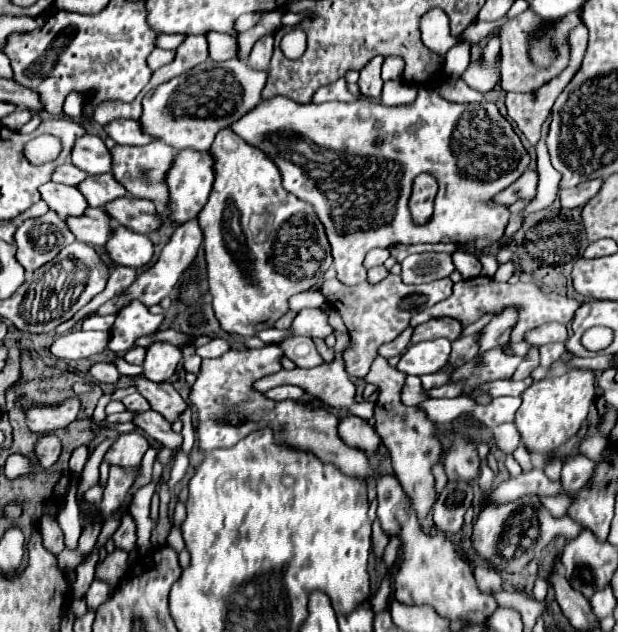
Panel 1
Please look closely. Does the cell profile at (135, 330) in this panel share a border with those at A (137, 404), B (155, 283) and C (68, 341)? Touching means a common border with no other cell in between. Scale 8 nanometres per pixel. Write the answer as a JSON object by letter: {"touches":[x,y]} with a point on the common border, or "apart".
{"A":"apart","B":{"touches":[132,301]},"C":{"touches":[109,339]}}

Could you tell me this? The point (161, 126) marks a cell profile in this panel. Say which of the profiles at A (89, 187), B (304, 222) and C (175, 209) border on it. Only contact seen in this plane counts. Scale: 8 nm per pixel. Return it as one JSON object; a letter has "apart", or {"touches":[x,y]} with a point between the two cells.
{"A":"apart","B":{"touches":[216,135]},"C":{"touches":[193,149]}}

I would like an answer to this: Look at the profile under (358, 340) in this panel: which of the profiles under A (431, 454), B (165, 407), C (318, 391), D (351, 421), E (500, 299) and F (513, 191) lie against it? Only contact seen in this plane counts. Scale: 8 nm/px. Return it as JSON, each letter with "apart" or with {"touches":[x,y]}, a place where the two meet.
{"A":{"touches":[370,367]},"B":"apart","C":{"touches":[343,359]},"D":"apart","E":{"touches":[432,305]},"F":"apart"}

